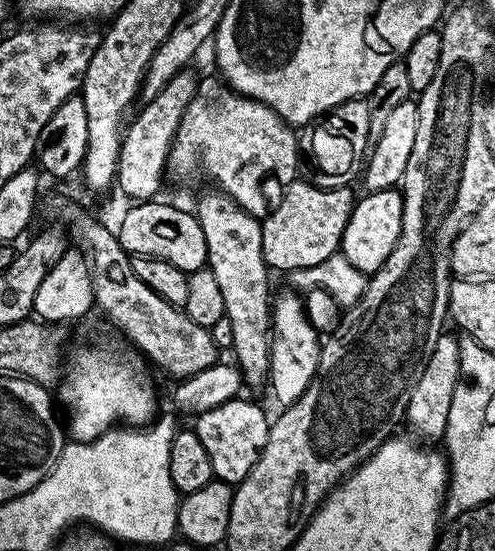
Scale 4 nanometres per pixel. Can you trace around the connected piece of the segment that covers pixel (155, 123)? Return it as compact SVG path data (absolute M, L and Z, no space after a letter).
M186 70L180 72L155 98L144 101L140 106L141 113L128 121L127 127L123 132L121 142L121 153L117 163L116 187L121 187L121 192L125 196L130 196L133 202L149 202L154 199L153 196L161 188L161 178L167 174L167 165L169 162L169 151L173 145L173 139L177 133L179 122L191 102L195 98L198 77L192 76L192 71Z

